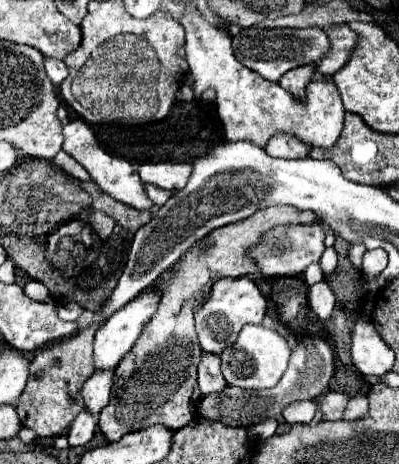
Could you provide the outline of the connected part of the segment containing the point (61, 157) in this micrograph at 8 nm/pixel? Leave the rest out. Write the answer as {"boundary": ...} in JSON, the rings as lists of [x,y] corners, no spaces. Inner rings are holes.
{"boundary":[[[58,152],[56,158],[54,158],[54,164],[58,168],[62,168],[64,172],[68,172],[70,176],[78,178],[78,180],[90,180],[90,174],[70,154],[66,154],[66,152]]]}

